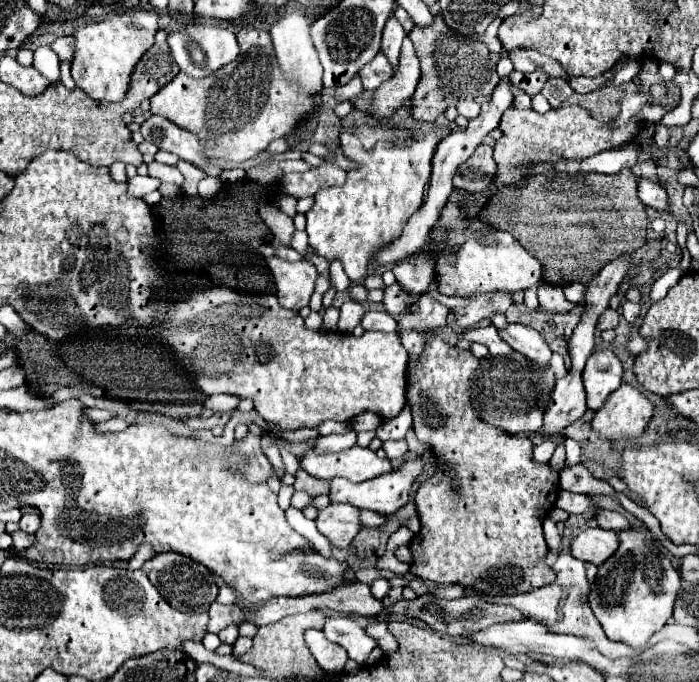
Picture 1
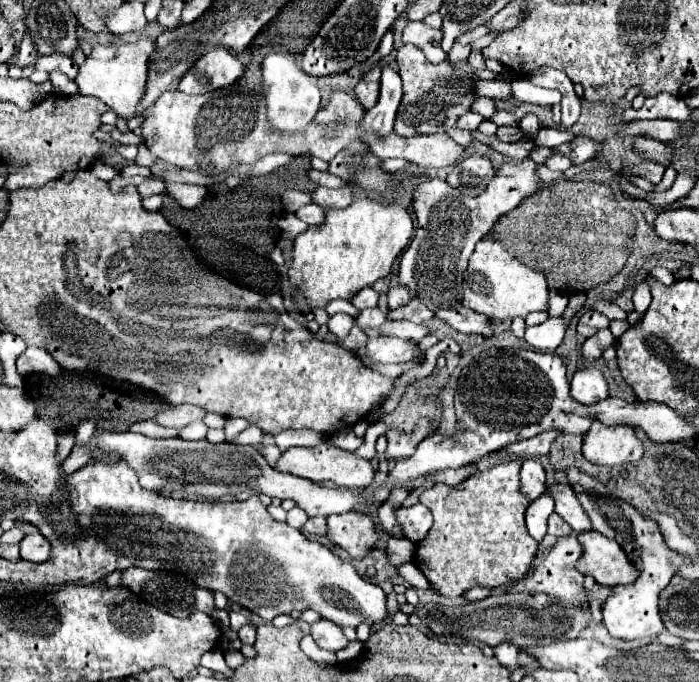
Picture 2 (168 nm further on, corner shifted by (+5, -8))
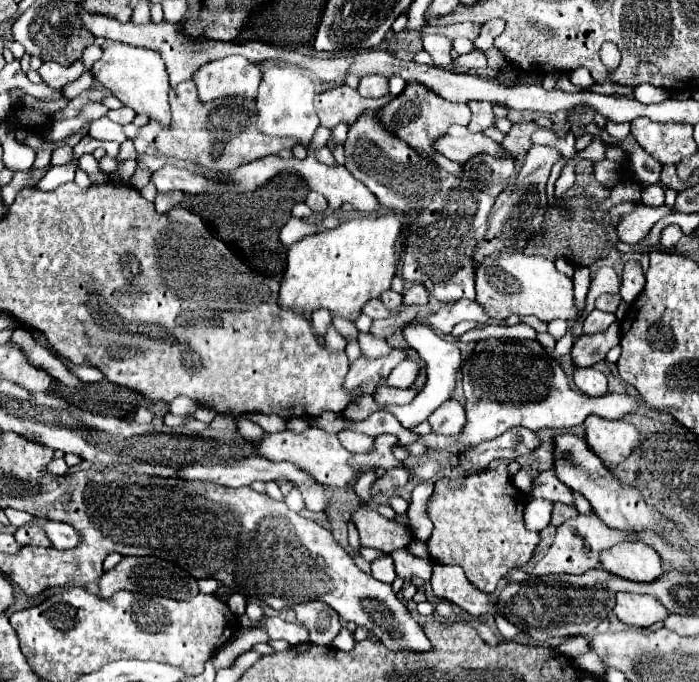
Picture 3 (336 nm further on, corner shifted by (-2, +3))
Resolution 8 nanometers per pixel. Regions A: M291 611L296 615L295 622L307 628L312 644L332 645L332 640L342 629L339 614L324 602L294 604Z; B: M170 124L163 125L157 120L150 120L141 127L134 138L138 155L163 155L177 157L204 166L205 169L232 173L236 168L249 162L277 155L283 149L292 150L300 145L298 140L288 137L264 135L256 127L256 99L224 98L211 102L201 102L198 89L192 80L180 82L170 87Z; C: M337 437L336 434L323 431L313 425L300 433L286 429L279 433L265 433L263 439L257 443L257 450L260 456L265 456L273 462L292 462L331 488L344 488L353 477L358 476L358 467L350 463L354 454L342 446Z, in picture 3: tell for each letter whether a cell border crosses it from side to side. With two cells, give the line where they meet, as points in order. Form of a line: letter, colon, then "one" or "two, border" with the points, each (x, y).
A: one
B: one
C: one

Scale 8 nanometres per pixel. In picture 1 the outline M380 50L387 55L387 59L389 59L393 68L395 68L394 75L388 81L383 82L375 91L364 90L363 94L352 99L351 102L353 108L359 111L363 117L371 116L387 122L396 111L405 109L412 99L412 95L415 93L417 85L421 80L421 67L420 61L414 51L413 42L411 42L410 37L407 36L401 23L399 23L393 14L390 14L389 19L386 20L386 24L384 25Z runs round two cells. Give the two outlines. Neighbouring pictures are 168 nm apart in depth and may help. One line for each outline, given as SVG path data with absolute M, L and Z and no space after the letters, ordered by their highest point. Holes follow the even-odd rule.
M390 14L384 25L380 50L387 55L387 59L389 59L395 69L398 65L402 41L406 36L407 34L401 23L393 14Z
M406 36L402 41L394 75L375 91L364 90L363 94L352 99L353 108L363 117L371 116L387 122L396 111L407 107L420 80L420 61L415 54L413 42Z

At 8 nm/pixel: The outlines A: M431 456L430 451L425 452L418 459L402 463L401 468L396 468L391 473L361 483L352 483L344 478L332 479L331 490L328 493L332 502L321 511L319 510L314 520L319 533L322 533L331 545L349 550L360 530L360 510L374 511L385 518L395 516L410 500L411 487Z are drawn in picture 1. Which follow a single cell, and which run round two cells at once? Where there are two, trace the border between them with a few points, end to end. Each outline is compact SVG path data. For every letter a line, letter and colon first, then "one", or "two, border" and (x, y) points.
A: two, border (332, 502), (345, 502), (359, 510)

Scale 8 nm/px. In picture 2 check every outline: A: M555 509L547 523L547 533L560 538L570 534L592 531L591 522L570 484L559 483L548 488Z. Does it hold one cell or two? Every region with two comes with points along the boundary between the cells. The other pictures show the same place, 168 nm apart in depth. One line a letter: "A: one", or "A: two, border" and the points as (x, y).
A: two, border (554, 512), (565, 522), (574, 532)

